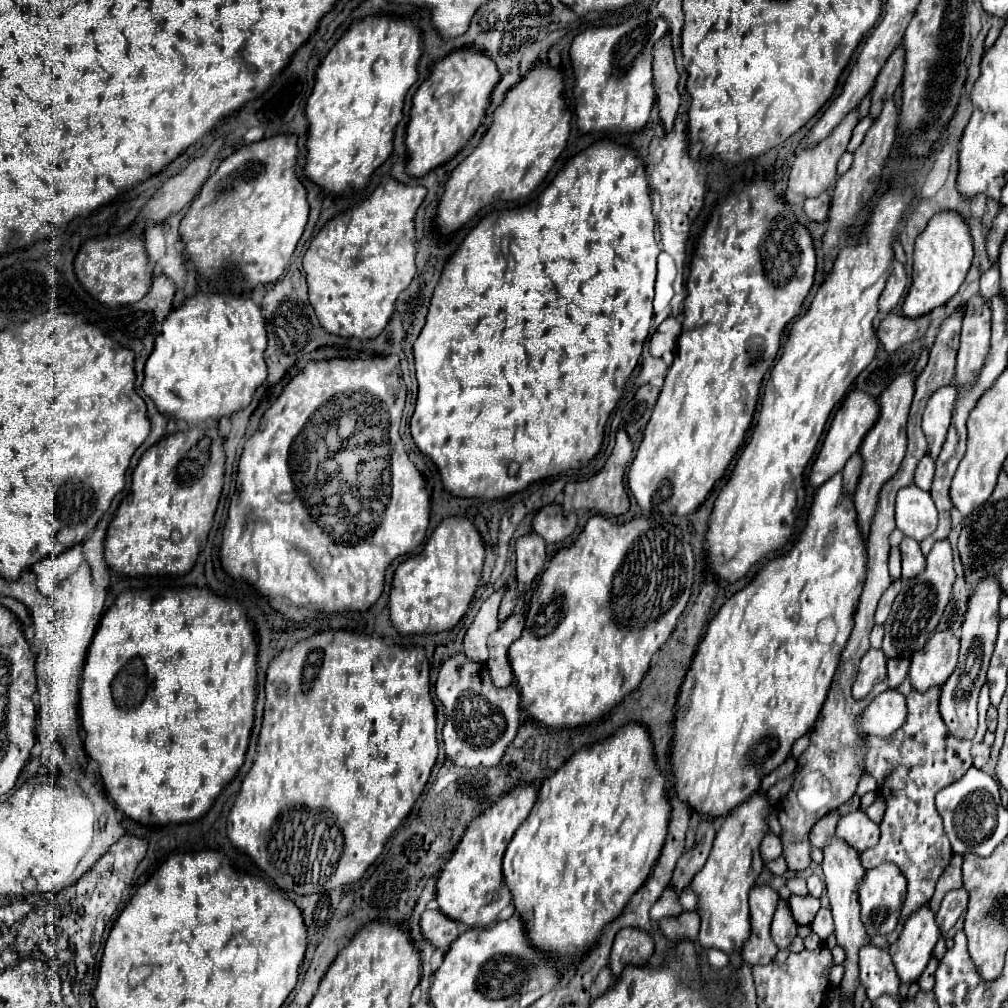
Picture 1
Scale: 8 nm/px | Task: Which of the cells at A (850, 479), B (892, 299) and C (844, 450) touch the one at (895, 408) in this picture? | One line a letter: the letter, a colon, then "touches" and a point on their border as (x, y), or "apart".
A: touches (860, 473)
B: apart
C: touches (871, 426)

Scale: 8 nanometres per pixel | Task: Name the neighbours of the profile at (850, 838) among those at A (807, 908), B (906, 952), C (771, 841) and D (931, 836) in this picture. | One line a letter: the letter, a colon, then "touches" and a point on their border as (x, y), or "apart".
A: apart
B: apart
C: apart
D: touches (876, 843)

